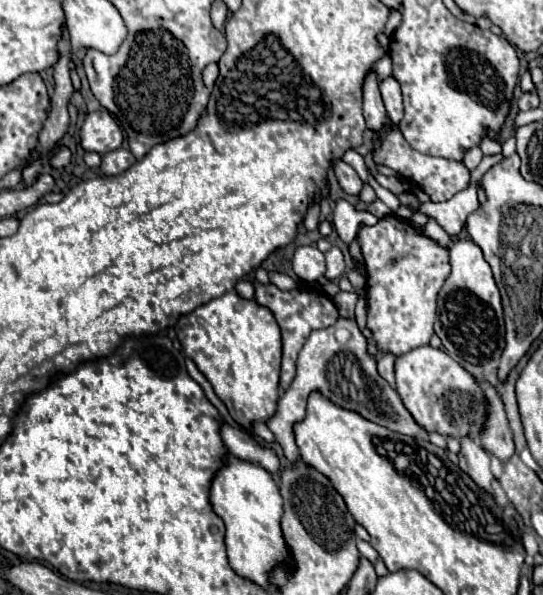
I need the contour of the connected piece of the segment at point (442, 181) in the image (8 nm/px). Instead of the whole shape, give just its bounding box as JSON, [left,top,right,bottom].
[372,125,470,203]

